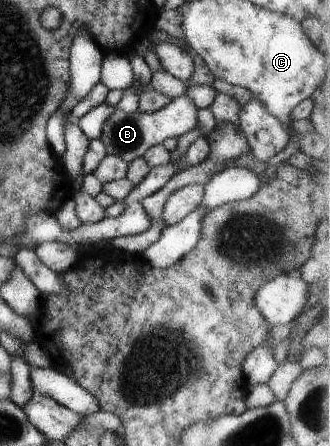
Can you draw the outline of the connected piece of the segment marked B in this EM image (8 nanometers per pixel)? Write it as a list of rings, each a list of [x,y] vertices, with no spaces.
[[[179,95],[169,99],[167,105],[153,113],[123,113],[114,107],[113,113],[103,123],[100,140],[105,147],[107,155],[119,157],[123,163],[129,164],[133,159],[142,156],[145,150],[161,144],[169,137],[180,137],[182,134],[193,130],[197,124],[197,107],[189,101],[189,97]]]

